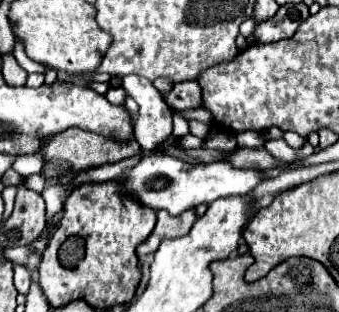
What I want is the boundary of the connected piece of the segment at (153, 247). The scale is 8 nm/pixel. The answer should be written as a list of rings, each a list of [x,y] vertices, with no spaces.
[[[157,211],[157,225],[153,233],[137,247],[137,255],[143,257],[147,253],[155,253],[159,249],[159,243],[163,239],[173,239],[173,237],[183,237],[195,223],[197,215],[195,211],[185,211],[183,215],[167,215],[167,211]]]

